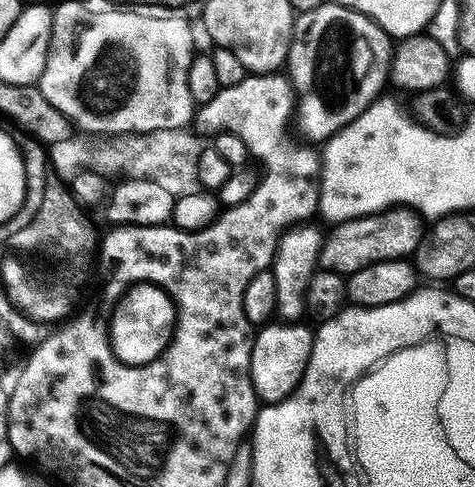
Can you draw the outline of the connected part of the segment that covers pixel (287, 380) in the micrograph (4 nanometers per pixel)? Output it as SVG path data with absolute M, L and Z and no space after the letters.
M270 323L256 330L249 374L258 402L277 405L299 387L311 359L314 334L312 328L301 324L305 323Z

